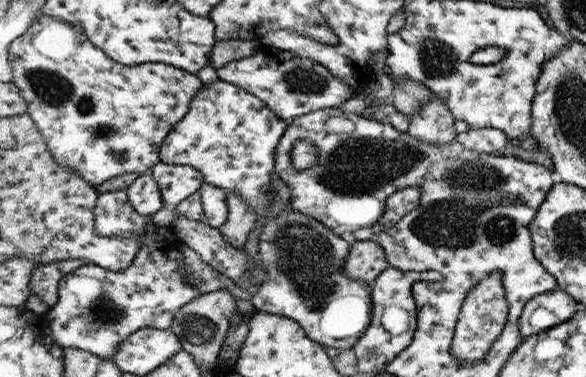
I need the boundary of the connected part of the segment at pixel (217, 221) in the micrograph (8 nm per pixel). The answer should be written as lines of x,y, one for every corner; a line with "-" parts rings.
206,183
200,189
203,196
205,223
215,228
221,228
230,221
229,191
222,187

